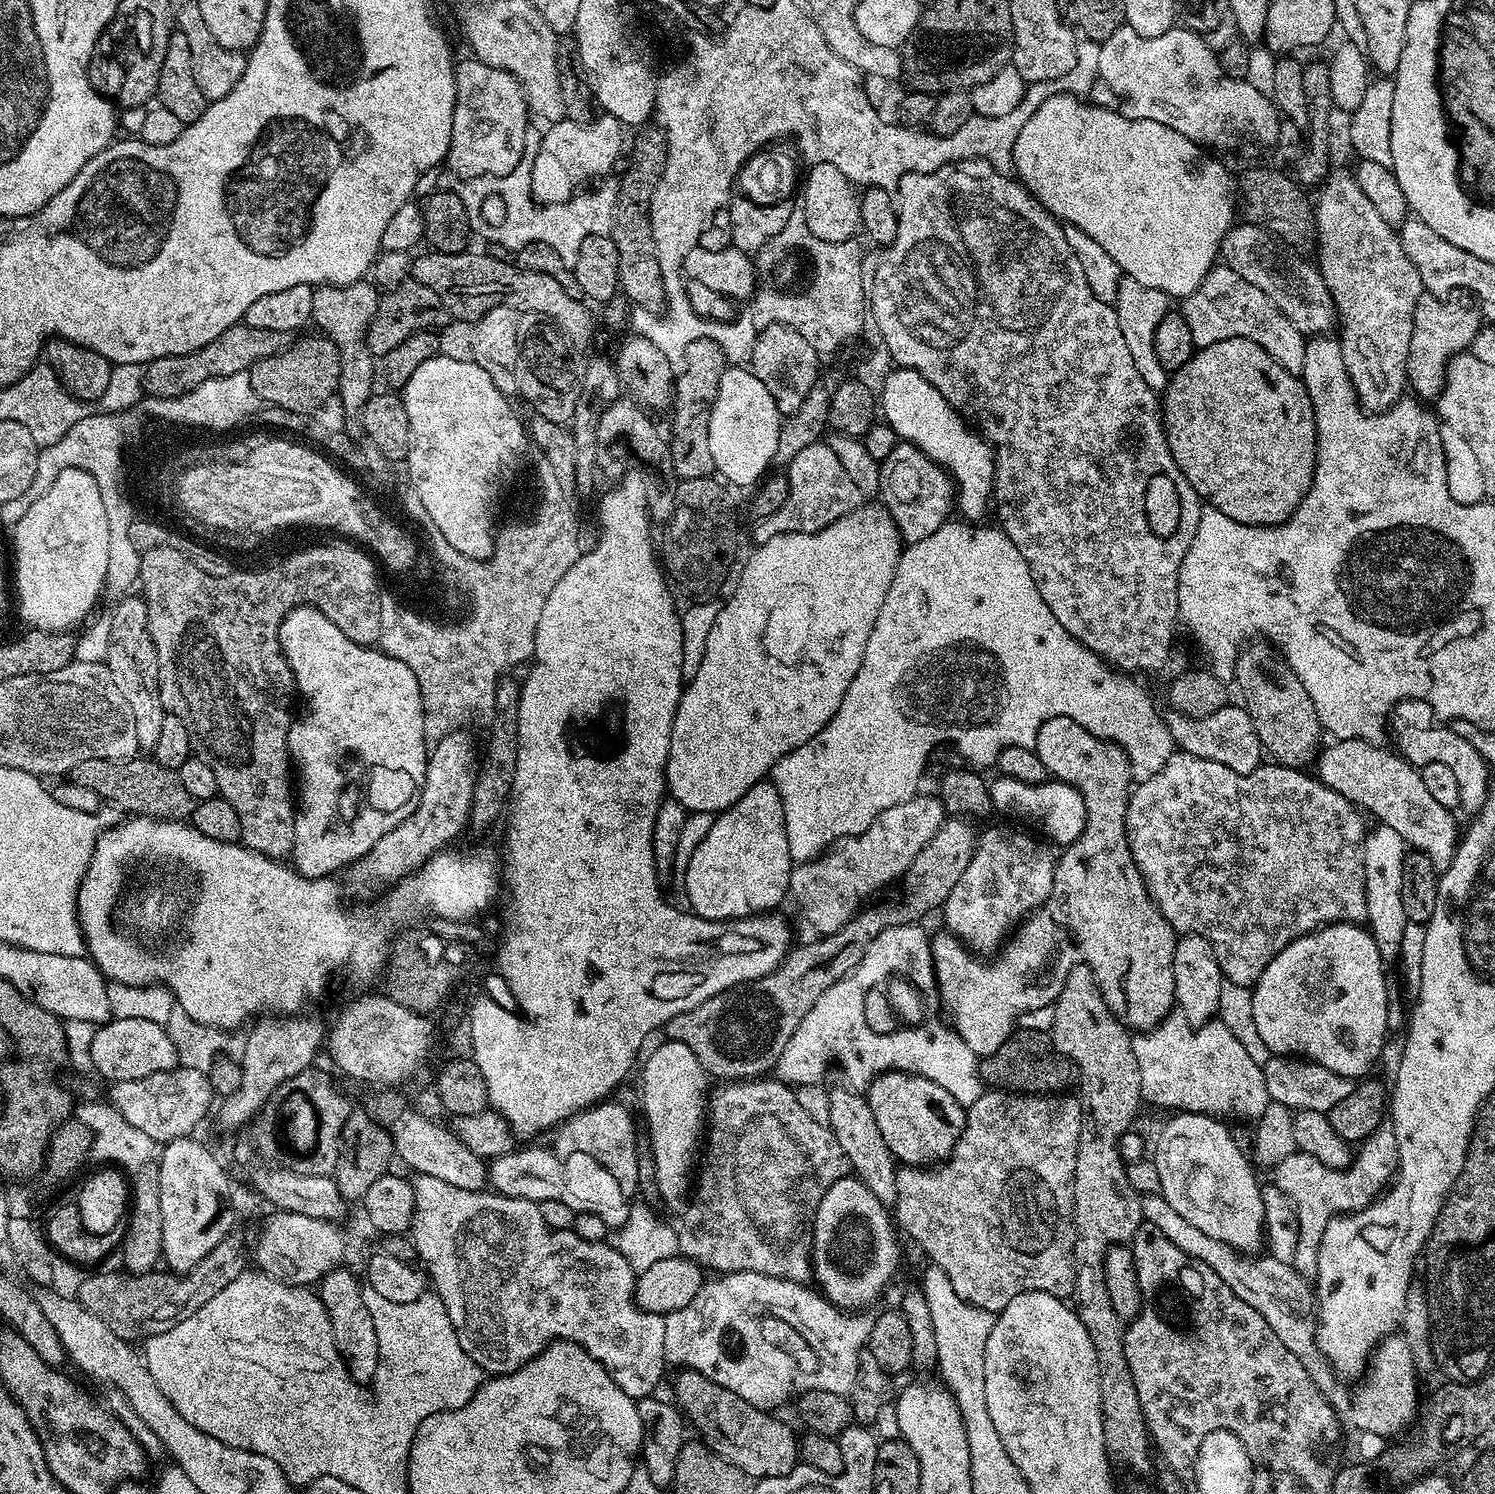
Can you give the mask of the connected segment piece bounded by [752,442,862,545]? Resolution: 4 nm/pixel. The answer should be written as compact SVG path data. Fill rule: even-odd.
M817 442L806 446L786 466L786 475L789 482L789 497L780 510L759 521L752 536L757 545L770 542L778 534L791 532L820 532L830 526L838 518L850 514L862 503L859 488L854 486L854 481L846 474L842 462L838 462L838 454L830 450L827 442Z

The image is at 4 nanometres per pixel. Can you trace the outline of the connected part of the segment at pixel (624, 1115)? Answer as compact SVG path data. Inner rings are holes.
M601 1102L571 1116L555 1129L556 1144L554 1151L560 1158L565 1158L576 1151L592 1155L602 1167L610 1171L621 1184L624 1193L637 1191L638 1158L636 1157L637 1125L632 1125L633 1113L619 1102Z

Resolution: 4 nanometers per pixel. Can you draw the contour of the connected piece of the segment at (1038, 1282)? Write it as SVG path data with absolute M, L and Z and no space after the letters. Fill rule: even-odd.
M985 1090L978 1098L978 1102L967 1105L966 1115L964 1118L964 1129L958 1138L958 1142L954 1146L954 1150L950 1153L947 1160L935 1165L925 1166L922 1168L914 1168L911 1166L900 1166L896 1169L896 1203L894 1205L894 1218L898 1223L899 1229L908 1234L909 1238L929 1256L931 1263L944 1271L950 1278L950 1286L954 1286L954 1290L959 1294L967 1304L978 1306L982 1310L998 1314L1010 1302L1010 1298L1014 1298L1023 1292L1045 1292L1051 1296L1059 1296L1061 1298L1071 1297L1074 1290L1074 1282L1076 1281L1076 1265L1072 1263L1072 1251L1076 1245L1076 1223L1074 1222L1074 1214L1072 1213L1072 1183L1074 1182L1074 1166L1076 1165L1076 1155L1078 1154L1078 1142L1080 1141L1081 1132L1085 1131L1084 1111L1080 1105L1079 1099L1072 1094L1025 1094L1022 1092L1006 1092L1003 1090Z

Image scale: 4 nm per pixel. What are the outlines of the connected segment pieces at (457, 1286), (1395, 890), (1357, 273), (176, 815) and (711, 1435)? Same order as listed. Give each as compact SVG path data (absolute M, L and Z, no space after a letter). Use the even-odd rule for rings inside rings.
M417 1175L415 1179L411 1181L414 1192L414 1218L410 1229L410 1239L416 1247L419 1263L428 1273L428 1279L435 1295L439 1296L440 1301L446 1306L446 1314L458 1334L458 1342L462 1342L462 1350L466 1350L466 1354L470 1354L470 1358L474 1358L474 1362L479 1368L484 1369L485 1373L492 1376L505 1376L507 1372L518 1370L526 1362L533 1360L553 1340L575 1340L592 1355L592 1359L596 1360L612 1375L614 1382L618 1386L622 1386L622 1390L626 1390L626 1394L631 1400L642 1400L645 1396L653 1395L657 1391L656 1387L659 1386L660 1379L664 1376L664 1368L666 1369L664 1316L659 1316L653 1312L643 1312L637 1306L634 1293L638 1273L622 1258L622 1254L618 1254L615 1246L608 1242L602 1244L586 1242L570 1230L551 1229L546 1224L545 1219L542 1218L542 1214L539 1213L537 1201L514 1198L510 1194L497 1195L492 1190L479 1192L458 1190L458 1186L450 1186L450 1182L442 1182L439 1178L430 1178L429 1176ZM576 1296L584 1296L584 1301L581 1302L577 1312Z
M1382 823L1375 825L1376 829L1369 831L1364 837L1364 885L1366 886L1366 906L1368 907L1367 927L1372 933L1374 942L1378 946L1378 954L1386 962L1396 962L1400 959L1400 948L1403 946L1403 930L1405 930L1408 919L1406 910L1402 910L1402 870L1403 863L1396 860L1396 844L1401 843L1400 835L1390 826Z
M1333 175L1319 189L1320 197L1315 197L1314 211L1316 214L1316 240L1320 244L1320 260L1318 259L1318 267L1320 273L1324 275L1326 286L1332 295L1332 301L1336 307L1336 315L1338 317L1338 339L1340 341L1340 349L1342 350L1342 358L1346 362L1346 370L1348 377L1352 383L1352 388L1356 391L1356 398L1360 402L1360 407L1375 414L1384 411L1385 408L1392 407L1401 396L1405 395L1408 379L1408 355L1410 354L1410 334L1414 330L1414 310L1418 306L1422 293L1425 291L1423 282L1420 281L1418 270L1414 266L1414 262L1410 262L1410 258L1406 256L1406 250L1402 250L1400 245L1400 237L1397 229L1389 225L1378 210L1374 208L1374 203L1370 202L1370 198L1361 190L1359 183L1356 181L1355 175L1348 176Z
M154 758L135 760L91 760L82 762L70 774L71 783L94 790L105 801L111 802L124 814L143 814L156 820L187 821L196 808L197 801L182 786L173 769L162 766Z
M692 1368L675 1374L671 1395L687 1423L696 1427L695 1435L714 1454L733 1464L748 1478L781 1476L797 1468L800 1446L797 1433L792 1433L790 1425L775 1420L771 1411L746 1402L746 1398L738 1398L734 1390L718 1386L718 1382L706 1378L706 1374L698 1374Z

